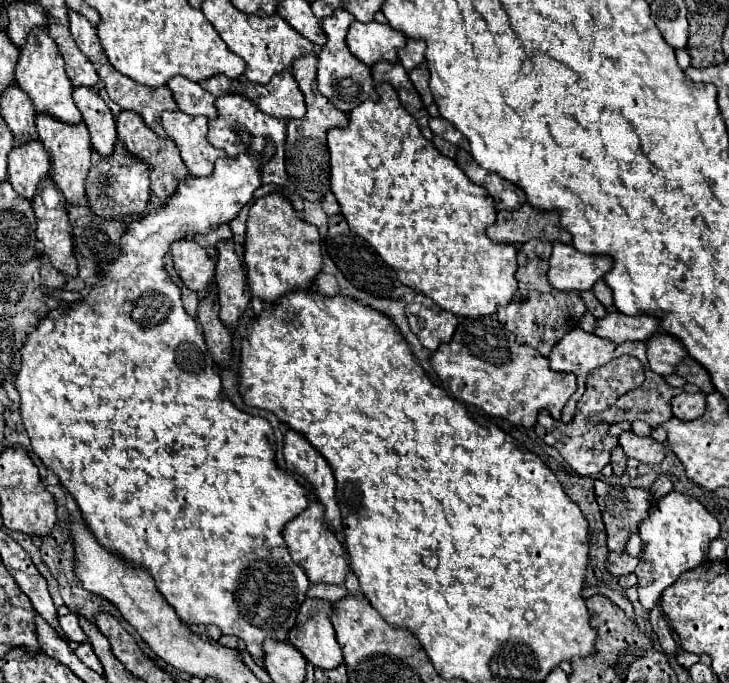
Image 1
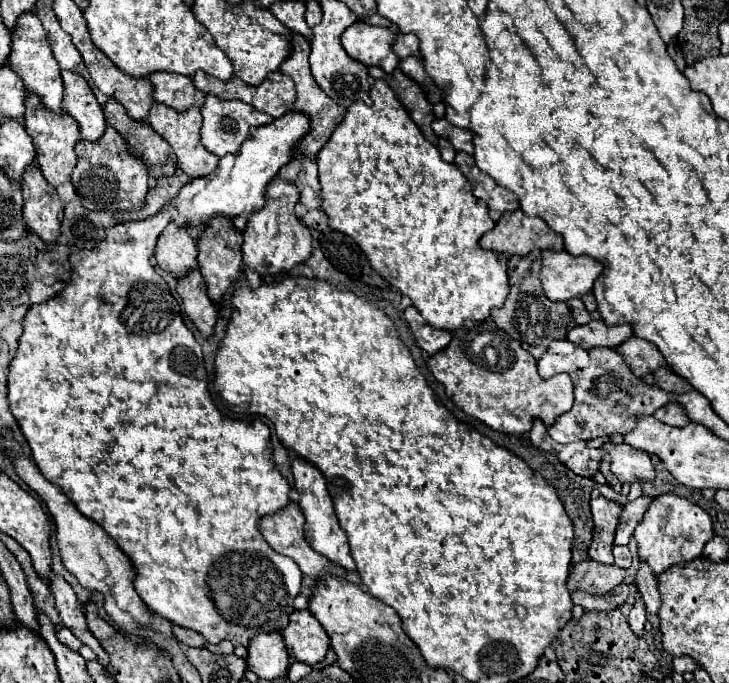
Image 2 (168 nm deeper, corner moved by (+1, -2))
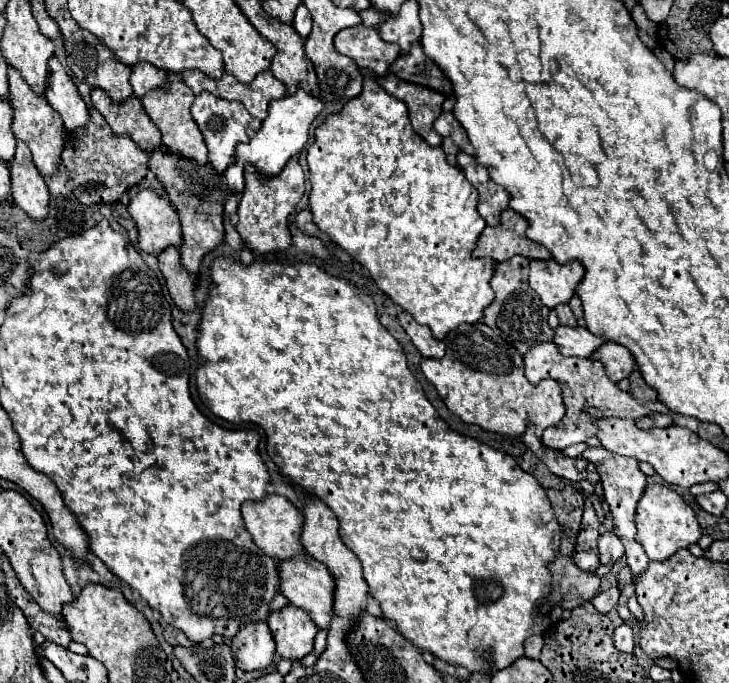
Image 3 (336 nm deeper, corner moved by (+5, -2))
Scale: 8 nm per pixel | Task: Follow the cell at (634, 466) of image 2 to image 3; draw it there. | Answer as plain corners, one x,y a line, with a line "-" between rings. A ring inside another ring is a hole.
586,448
580,458
592,462
600,474
600,482
604,486
604,500
610,506
612,512
612,520
614,520
614,534
622,540
624,548
626,548
626,562
632,568
632,576
638,578
646,566
648,566
648,556
644,554
642,546
634,540
636,536
636,526
634,526
634,514
636,514
636,502
640,500
644,488
646,488
646,476
640,472
638,468
638,460
634,458
624,458
618,454
612,454
604,448

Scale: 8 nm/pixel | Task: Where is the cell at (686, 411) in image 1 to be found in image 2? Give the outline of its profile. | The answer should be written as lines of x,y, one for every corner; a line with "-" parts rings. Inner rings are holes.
670,402
670,404
662,406
654,416
658,420
662,420
664,424
670,424
670,426
686,426
686,424
690,424
690,418
688,418
684,406
676,404
676,402

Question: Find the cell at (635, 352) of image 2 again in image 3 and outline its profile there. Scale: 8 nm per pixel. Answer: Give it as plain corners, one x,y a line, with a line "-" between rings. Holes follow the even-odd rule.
614,342
602,344
598,350
594,350
594,354
590,358
602,362
606,376
612,382
620,382
622,378
628,378
630,370
636,366
632,354
624,346
618,346

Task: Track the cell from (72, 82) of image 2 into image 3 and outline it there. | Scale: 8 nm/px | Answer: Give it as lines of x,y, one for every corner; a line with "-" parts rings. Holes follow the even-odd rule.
54,56
48,60
48,68
50,68
48,88
46,88
48,104
60,114
66,130
84,126
88,122
88,108
80,98
74,82
70,80
70,76
64,72
62,64

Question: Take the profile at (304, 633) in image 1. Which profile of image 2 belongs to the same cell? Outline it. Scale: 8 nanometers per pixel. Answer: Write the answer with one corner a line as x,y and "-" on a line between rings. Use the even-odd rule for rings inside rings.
296,610
282,638
292,658
310,666
322,662
330,650
330,638
310,610

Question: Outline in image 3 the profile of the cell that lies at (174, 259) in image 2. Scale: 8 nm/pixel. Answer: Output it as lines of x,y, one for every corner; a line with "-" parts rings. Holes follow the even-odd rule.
140,184
132,186
128,190
130,202
128,202
128,212
138,228
138,240
140,240
140,248
146,250
148,254
160,254
166,246
180,246
182,238
180,238
180,222
178,222
178,214
174,210
174,206
168,202
168,198
160,196
156,190
152,188
140,188

